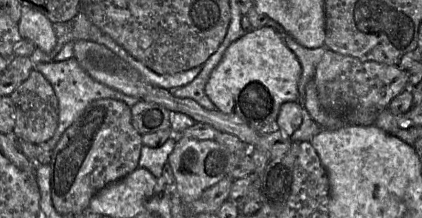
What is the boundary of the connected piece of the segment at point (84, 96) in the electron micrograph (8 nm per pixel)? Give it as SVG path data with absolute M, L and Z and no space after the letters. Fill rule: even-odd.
M73 57L63 61L37 63L34 68L39 71L51 84L58 100L58 124L54 135L47 141L52 149L55 148L63 132L81 115L84 109L93 101L109 98L122 101L129 107L140 100L126 95L116 89L94 80Z

